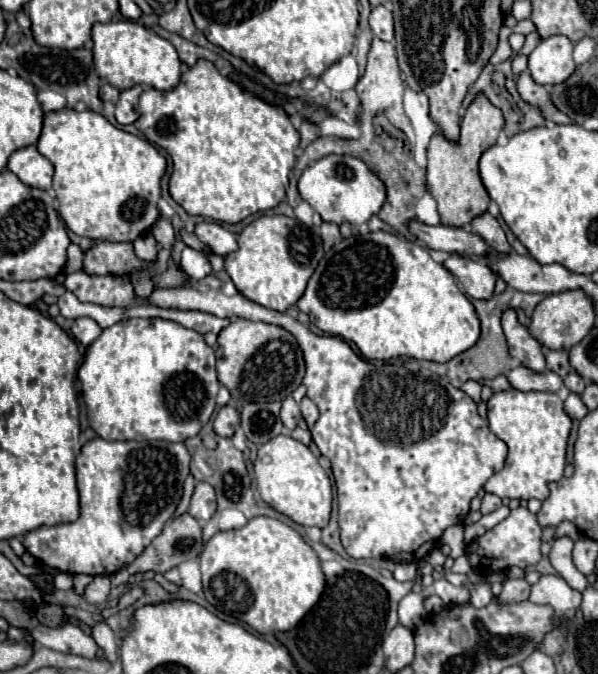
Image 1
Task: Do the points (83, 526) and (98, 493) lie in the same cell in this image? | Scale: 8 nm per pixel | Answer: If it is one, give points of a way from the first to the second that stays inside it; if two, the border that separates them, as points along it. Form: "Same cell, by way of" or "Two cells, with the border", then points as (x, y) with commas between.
Same cell, by way of (88, 510)

